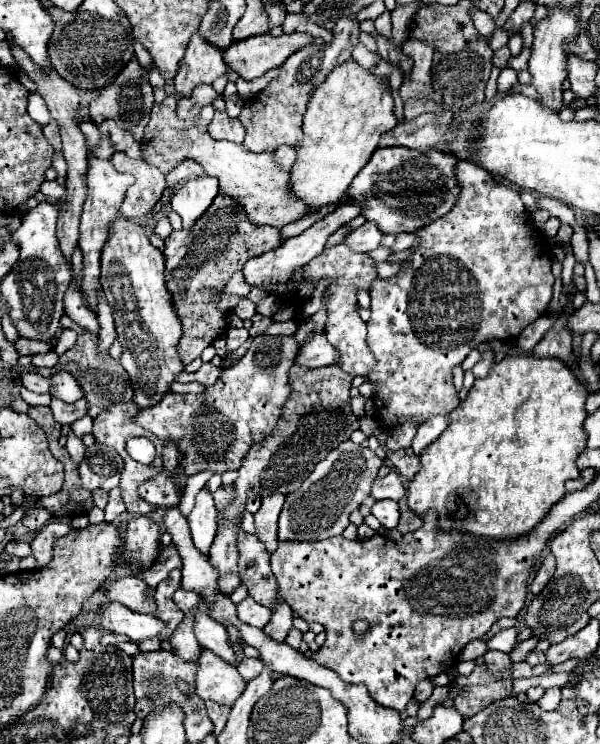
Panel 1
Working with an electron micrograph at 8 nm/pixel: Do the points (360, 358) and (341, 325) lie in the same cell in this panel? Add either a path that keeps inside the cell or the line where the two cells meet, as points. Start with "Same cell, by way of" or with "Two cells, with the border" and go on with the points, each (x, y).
Same cell, by way of (357, 350)

